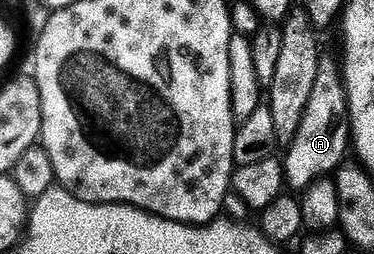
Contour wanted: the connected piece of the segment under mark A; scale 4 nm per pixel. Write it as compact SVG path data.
M329 56L322 57L319 72L315 76L315 88L311 88L311 100L307 100L307 112L303 112L303 124L299 124L299 132L295 132L295 140L287 147L283 165L288 189L293 192L304 192L312 182L332 175L342 162L346 161L345 149L351 146L351 130L347 123L349 116L349 91L345 88L345 76L342 67Z

